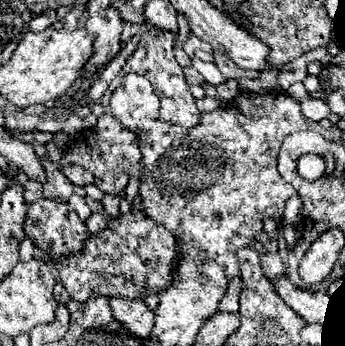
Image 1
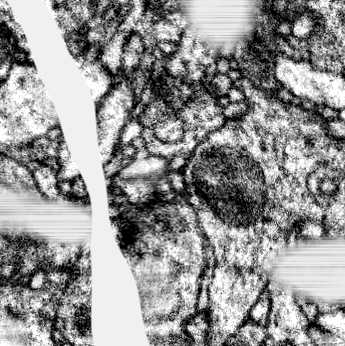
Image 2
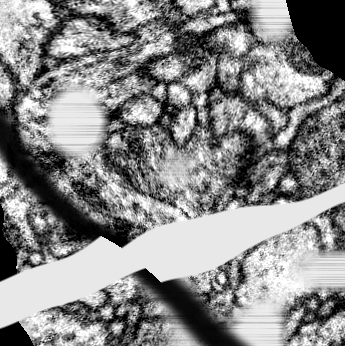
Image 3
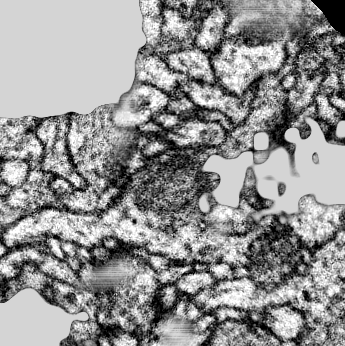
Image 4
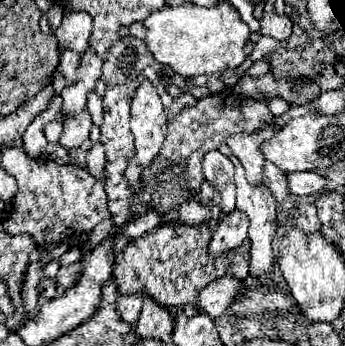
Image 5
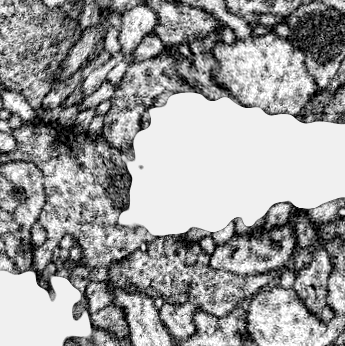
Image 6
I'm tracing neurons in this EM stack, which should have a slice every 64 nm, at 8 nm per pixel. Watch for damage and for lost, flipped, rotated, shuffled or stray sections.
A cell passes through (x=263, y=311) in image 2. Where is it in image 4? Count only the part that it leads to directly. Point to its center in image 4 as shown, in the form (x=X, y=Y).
(x=59, y=185)

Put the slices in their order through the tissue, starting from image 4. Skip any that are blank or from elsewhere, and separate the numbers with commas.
4, 5, 3, 6, 1, 2

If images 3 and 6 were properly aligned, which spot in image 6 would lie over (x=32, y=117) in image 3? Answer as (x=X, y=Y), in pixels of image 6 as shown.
(x=129, y=282)

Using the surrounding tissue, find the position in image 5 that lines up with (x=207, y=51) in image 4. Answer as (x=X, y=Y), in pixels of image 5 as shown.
(x=296, y=184)

